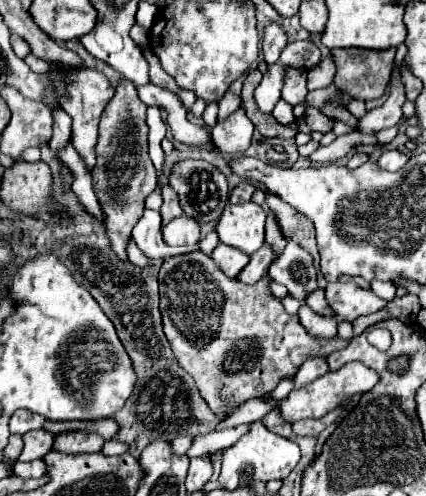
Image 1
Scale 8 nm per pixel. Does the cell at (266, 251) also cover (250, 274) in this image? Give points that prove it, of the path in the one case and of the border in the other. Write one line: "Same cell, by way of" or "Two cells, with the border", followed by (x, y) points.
Same cell, by way of (262, 264)

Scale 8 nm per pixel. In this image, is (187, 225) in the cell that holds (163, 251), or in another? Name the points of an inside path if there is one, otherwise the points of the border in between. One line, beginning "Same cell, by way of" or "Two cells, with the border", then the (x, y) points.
Two cells, with the border (162, 227), (163, 241), (165, 241), (167, 245), (194, 246), (199, 244)

